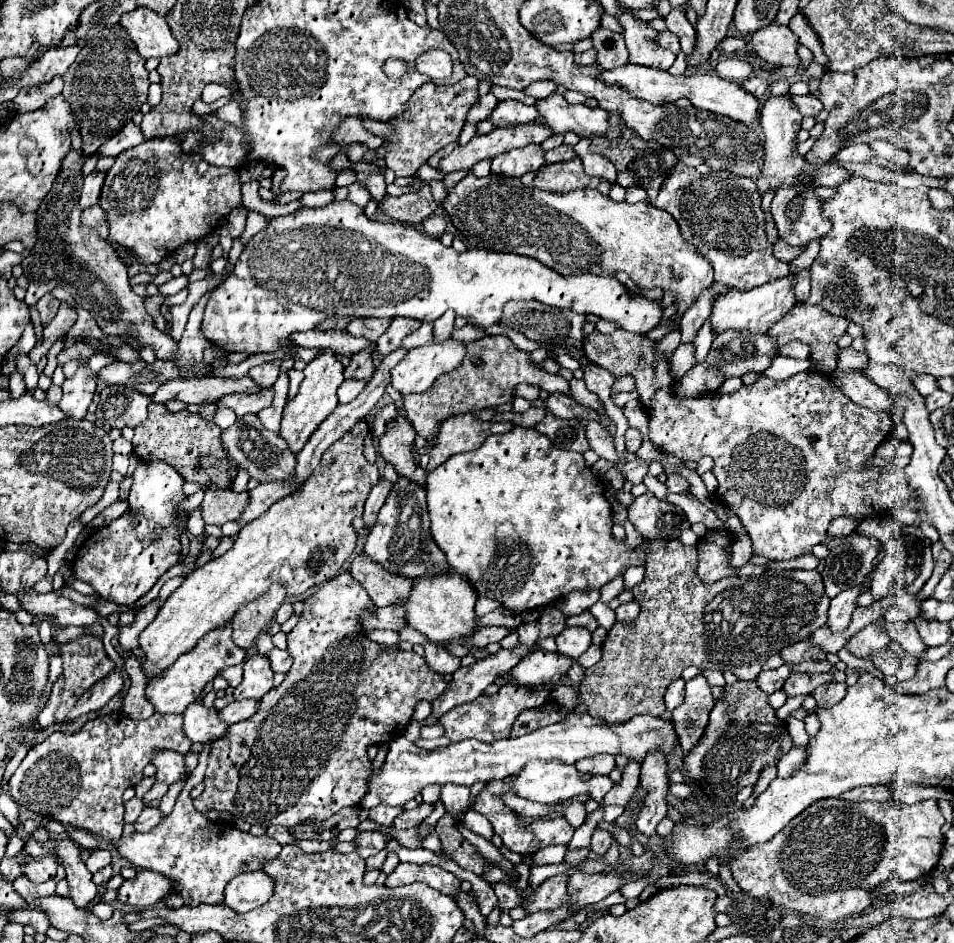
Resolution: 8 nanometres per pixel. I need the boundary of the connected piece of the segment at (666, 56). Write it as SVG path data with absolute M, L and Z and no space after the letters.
M625 9L623 15L617 17L623 25L623 37L627 43L627 51L629 51L629 63L633 65L643 65L643 67L655 67L661 71L667 71L673 61L675 55L671 51L665 51L663 47L659 47L653 39L657 35L655 29L649 29L647 23L635 19L629 9Z

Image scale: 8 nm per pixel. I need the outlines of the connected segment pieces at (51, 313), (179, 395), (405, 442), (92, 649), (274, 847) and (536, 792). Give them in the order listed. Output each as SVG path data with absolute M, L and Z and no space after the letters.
M45 293L45 295L39 299L39 303L37 303L37 311L39 311L39 317L41 317L43 327L55 317L59 305L61 305L61 303L59 303L51 293Z
M249 375L239 377L239 379L221 379L221 377L207 377L207 379L193 379L193 381L167 381L159 387L151 399L155 403L165 403L169 399L179 399L183 403L211 403L219 401L225 395L235 395L235 393L257 393L263 387L257 387Z
M397 415L395 423L389 425L389 431L379 441L379 453L385 457L387 463L393 465L397 475L411 479L413 483L425 485L427 473L417 463L419 455L415 453L413 439L415 429L407 419Z
M81 637L71 643L58 644L63 659L63 691L61 703L57 707L57 719L65 719L67 713L77 703L79 695L87 691L93 683L107 676L114 663L103 649L103 641L97 637Z
M206 743L198 753L198 765L183 785L173 813L165 817L153 831L149 833L133 833L131 837L121 837L113 847L125 857L131 865L149 869L161 875L167 875L175 881L175 891L185 899L187 907L195 907L201 903L219 905L223 901L225 885L235 879L243 871L257 871L263 861L279 855L281 845L269 835L255 837L251 833L243 833L227 823L213 823L205 813L195 811L191 790L200 784L205 777L211 743Z
M533 759L529 761L517 775L513 775L513 793L537 801L537 803L557 803L557 801L567 801L575 795L589 793L597 803L603 803L605 793L613 787L609 777L603 775L593 775L591 779L581 779L581 773L575 769L575 765L565 765L561 761L539 761Z

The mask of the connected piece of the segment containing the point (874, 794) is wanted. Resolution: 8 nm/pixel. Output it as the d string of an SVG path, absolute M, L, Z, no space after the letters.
M855 787L851 791L847 791L845 795L841 795L841 799L847 799L847 801L879 801L879 803L885 803L885 801L899 801L891 787Z

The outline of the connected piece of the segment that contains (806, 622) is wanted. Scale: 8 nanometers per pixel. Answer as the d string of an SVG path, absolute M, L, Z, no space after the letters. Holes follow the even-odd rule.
M679 539L675 541L649 541L647 543L647 557L645 557L645 577L641 583L637 583L633 589L633 597L635 601L641 605L641 611L637 615L637 619L627 625L627 623L615 623L611 627L611 631L607 633L607 639L603 641L601 649L603 649L603 657L597 665L589 667L585 671L585 681L583 685L579 687L579 699L583 699L583 703L587 705L587 713L593 715L593 717L599 717L603 719L605 723L613 725L613 723L625 723L629 721L633 715L641 715L641 713L647 713L647 715L653 715L653 717L661 717L665 713L665 703L663 703L663 695L669 687L669 683L673 683L675 679L681 677L681 671L689 665L695 665L697 669L705 671L705 669L711 669L711 671L721 671L721 673L727 673L731 671L737 679L743 679L743 681L753 681L761 669L763 669L763 663L779 653L783 647L799 641L799 639L807 639L809 635L813 635L813 631L817 631L825 621L827 621L827 609L829 609L829 597L825 595L825 589L823 589L823 579L821 575L813 569L813 571L765 571L763 575L751 575L751 577L745 577L745 575L737 575L737 577L727 577L727 579L721 579L717 583L705 583L699 579L697 575L697 549L695 547L685 547ZM809 573L809 577L813 577L807 585L803 585L803 575Z

